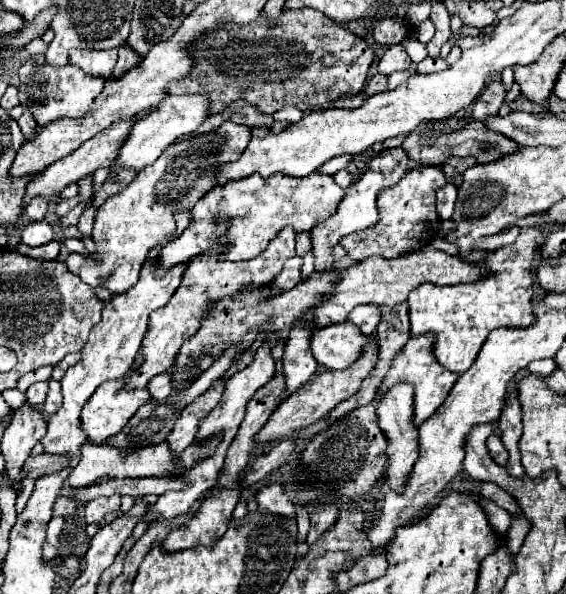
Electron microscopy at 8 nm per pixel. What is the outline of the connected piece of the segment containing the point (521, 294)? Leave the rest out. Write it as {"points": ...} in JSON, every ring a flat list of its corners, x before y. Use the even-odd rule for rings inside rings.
{"points":[[521,229,521,235,515,243,505,245,497,251,491,251,481,261,493,271,493,275,487,279,481,279,479,283,453,285,453,287,437,287,437,285,425,283,417,287,407,299,411,337,433,333,435,335,433,353,439,365,461,375,471,367,483,341,493,329,499,329,499,327,525,329,533,325,535,317,531,309,531,297,533,297,531,261,533,261,535,249,545,237,547,233,543,231]]}

